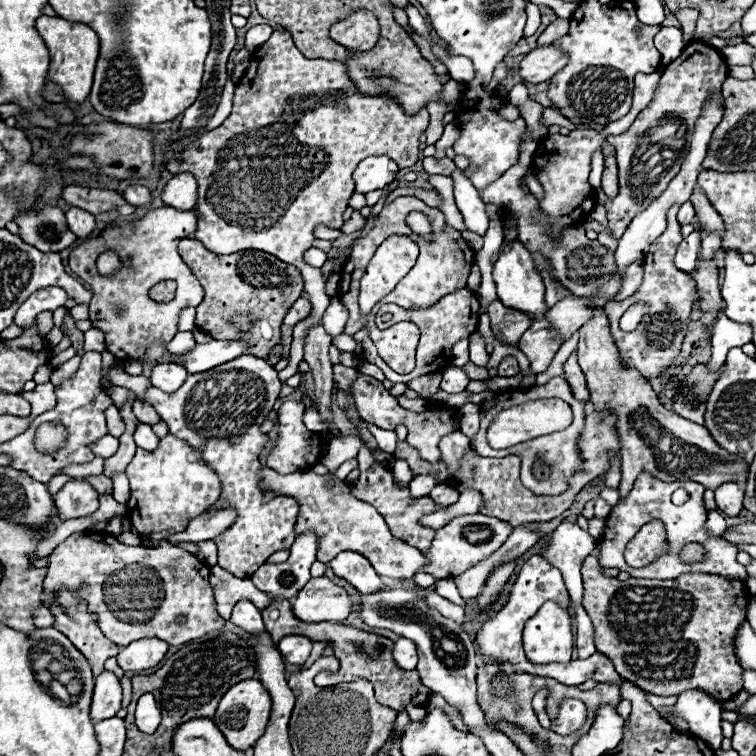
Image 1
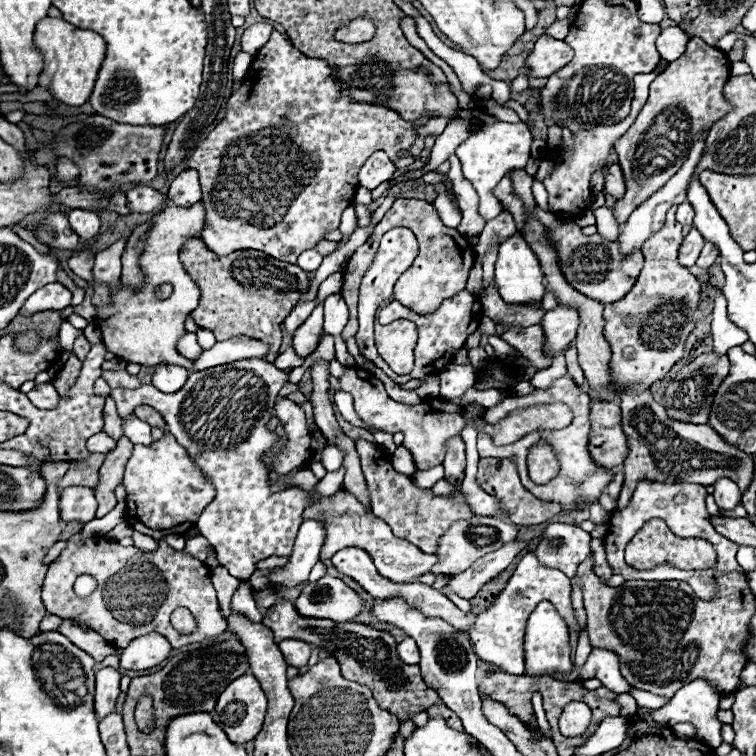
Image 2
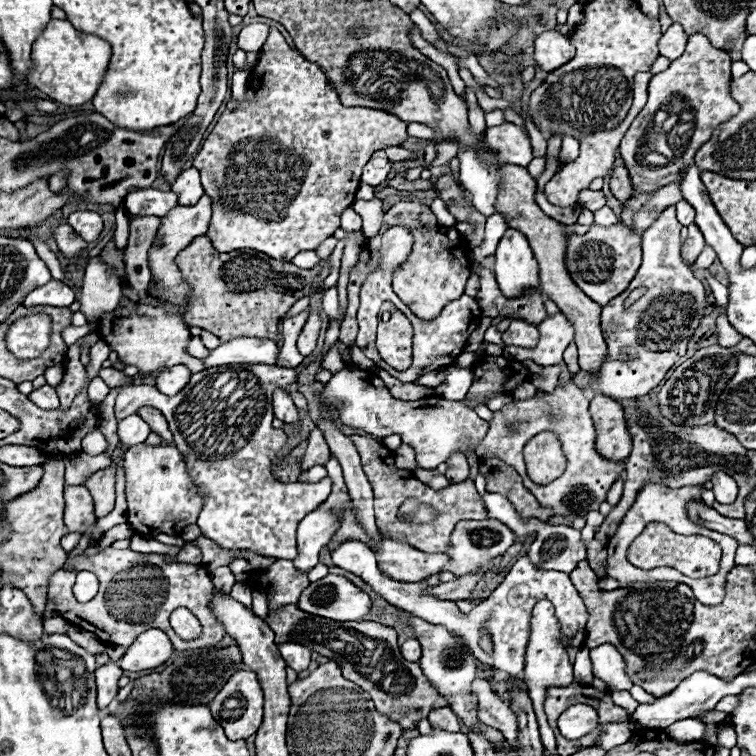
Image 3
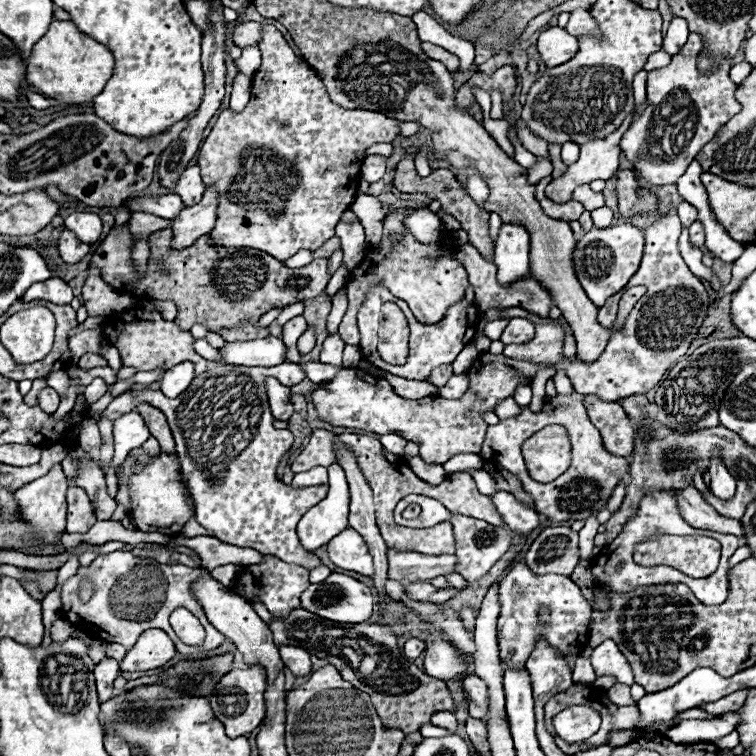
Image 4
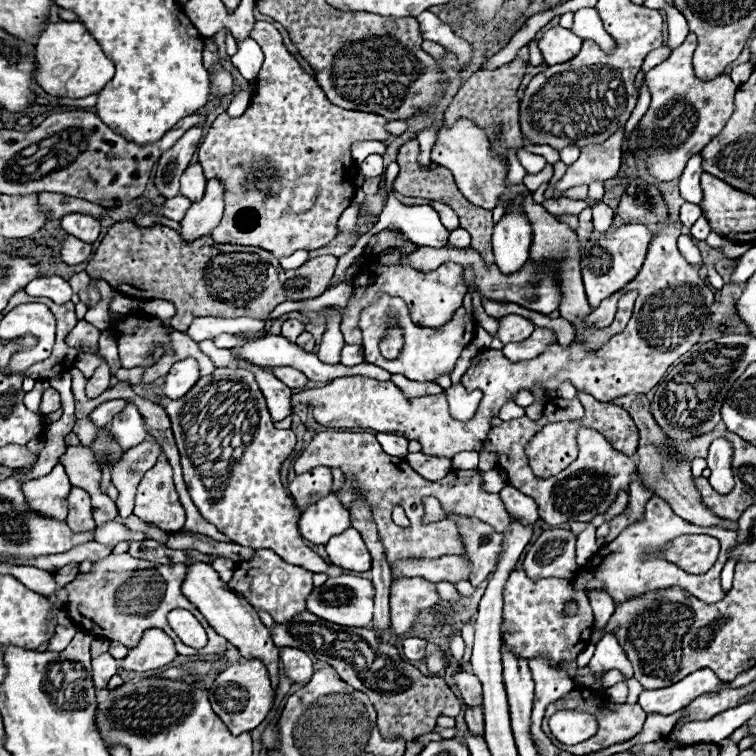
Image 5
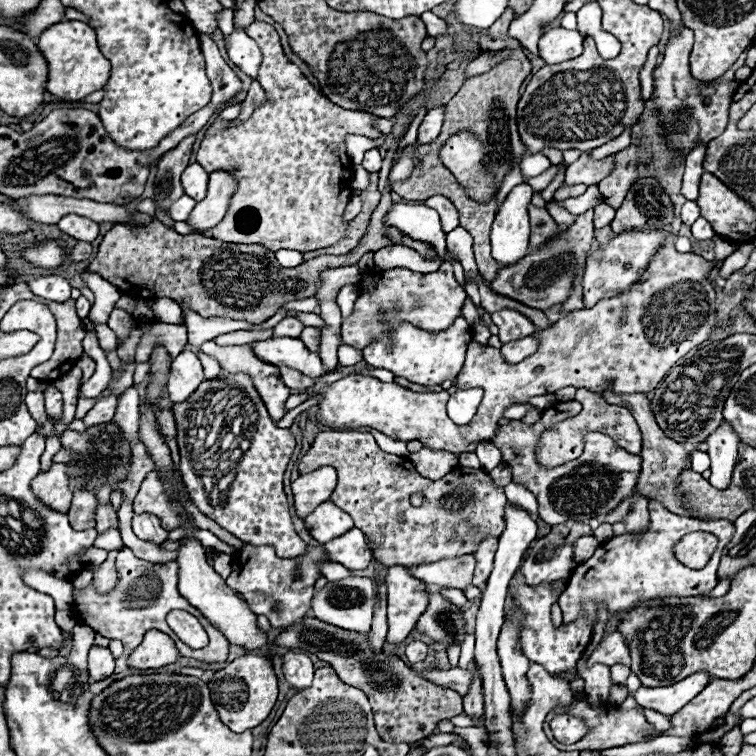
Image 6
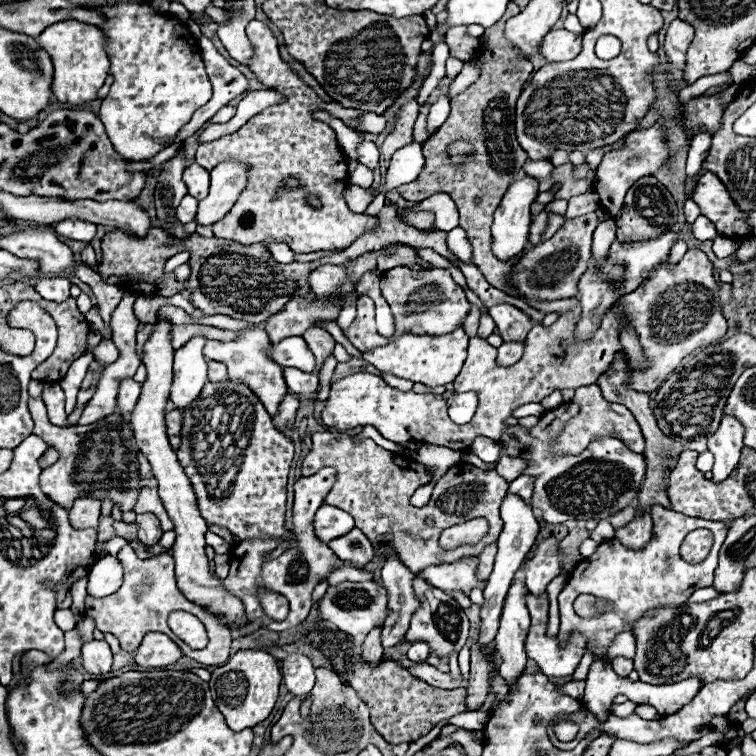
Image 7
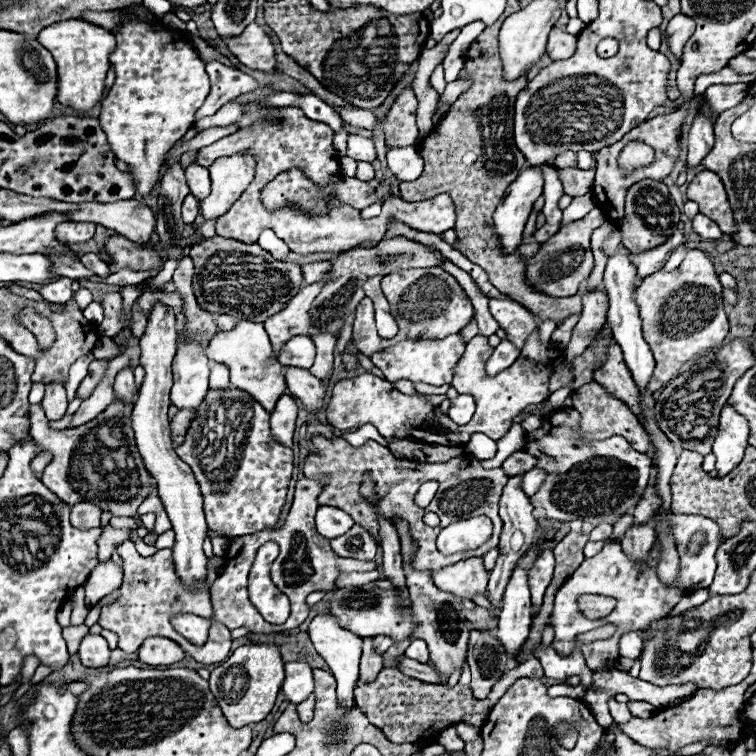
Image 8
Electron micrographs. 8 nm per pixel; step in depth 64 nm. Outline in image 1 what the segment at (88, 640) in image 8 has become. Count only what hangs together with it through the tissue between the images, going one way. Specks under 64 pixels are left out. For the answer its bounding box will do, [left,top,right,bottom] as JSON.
[90,670,122,722]

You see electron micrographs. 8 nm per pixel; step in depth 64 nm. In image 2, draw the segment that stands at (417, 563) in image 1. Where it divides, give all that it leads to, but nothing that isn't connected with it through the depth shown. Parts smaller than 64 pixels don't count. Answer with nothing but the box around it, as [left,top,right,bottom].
[290,468,438,582]

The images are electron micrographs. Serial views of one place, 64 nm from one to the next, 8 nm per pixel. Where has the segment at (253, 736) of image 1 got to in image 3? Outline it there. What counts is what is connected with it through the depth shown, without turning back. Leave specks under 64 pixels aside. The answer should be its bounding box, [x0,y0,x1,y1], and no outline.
[210,670,262,740]

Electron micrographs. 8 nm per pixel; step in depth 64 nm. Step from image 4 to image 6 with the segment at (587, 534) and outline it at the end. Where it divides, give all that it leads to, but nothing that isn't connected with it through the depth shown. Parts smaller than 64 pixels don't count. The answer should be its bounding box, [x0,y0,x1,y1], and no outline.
[574,536,600,564]

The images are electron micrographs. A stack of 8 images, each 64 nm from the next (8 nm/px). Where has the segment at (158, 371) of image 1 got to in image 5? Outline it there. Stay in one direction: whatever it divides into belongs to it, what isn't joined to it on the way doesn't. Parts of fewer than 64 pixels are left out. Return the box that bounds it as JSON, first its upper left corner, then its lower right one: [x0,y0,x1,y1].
[164,360,200,400]

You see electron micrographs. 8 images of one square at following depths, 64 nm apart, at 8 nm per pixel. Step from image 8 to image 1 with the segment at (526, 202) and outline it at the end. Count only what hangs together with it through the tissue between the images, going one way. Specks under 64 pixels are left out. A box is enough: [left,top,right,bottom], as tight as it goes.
[494,240,544,320]

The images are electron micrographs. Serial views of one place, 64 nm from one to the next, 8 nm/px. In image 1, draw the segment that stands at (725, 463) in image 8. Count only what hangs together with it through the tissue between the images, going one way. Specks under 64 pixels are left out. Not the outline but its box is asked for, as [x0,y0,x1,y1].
[714,482,744,516]

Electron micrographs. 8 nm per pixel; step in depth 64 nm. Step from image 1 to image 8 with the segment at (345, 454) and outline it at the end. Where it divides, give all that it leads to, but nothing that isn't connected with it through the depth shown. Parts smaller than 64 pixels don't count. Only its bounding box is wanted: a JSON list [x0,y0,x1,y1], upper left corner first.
[316,506,354,540]

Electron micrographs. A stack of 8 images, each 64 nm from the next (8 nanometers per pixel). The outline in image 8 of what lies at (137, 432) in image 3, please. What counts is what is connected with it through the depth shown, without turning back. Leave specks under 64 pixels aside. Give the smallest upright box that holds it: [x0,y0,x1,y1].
[114,366,136,402]

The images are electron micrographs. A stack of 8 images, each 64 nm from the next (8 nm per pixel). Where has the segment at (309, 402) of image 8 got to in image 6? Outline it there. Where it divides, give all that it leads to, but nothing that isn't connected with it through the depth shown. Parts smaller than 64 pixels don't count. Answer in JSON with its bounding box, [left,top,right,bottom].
[280,368,316,392]

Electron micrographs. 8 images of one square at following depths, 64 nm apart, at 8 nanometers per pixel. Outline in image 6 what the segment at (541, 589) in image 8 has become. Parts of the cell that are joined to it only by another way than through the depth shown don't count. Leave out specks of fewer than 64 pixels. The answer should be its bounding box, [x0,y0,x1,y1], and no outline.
[520,532,574,586]

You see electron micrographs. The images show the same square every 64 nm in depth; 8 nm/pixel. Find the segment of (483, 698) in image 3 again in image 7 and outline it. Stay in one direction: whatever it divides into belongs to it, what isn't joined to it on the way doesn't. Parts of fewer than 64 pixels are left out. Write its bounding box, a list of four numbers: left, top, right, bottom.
[408,664,464,688]

